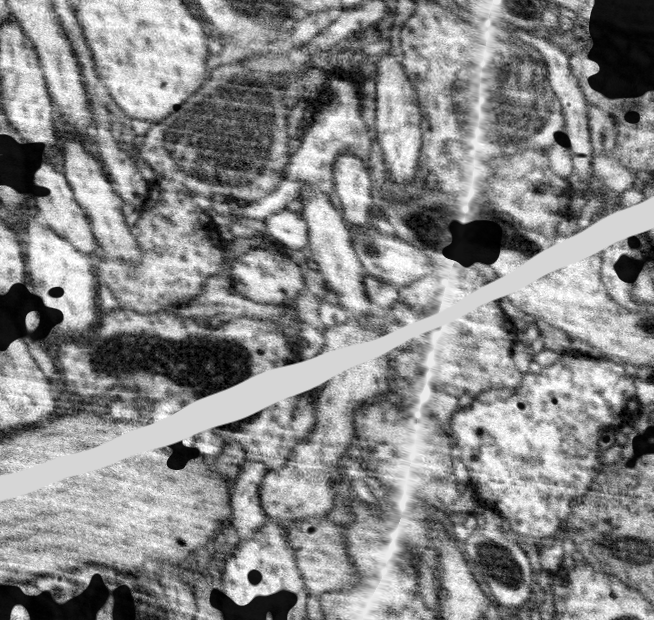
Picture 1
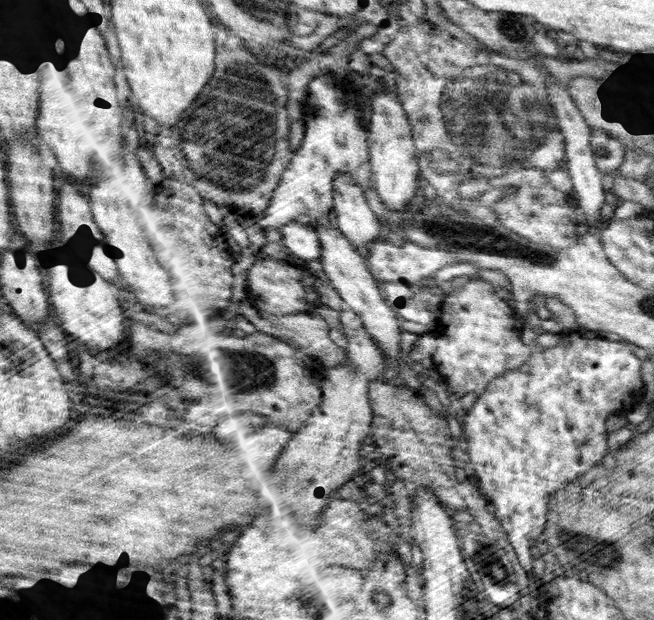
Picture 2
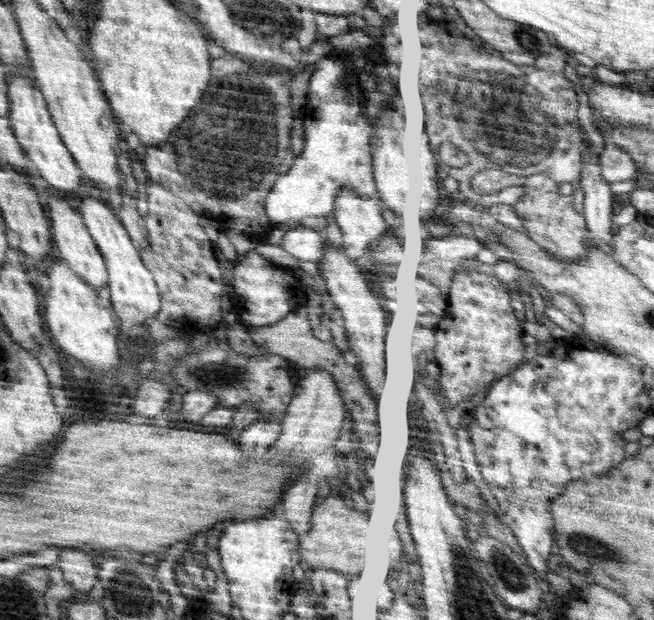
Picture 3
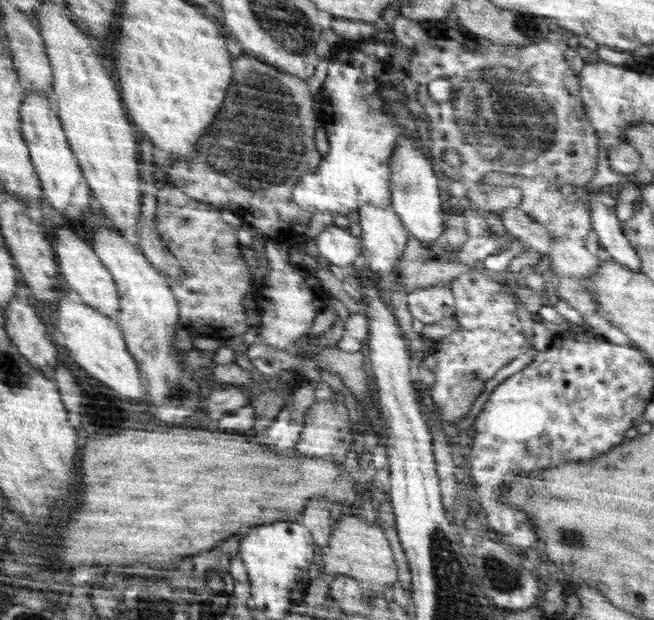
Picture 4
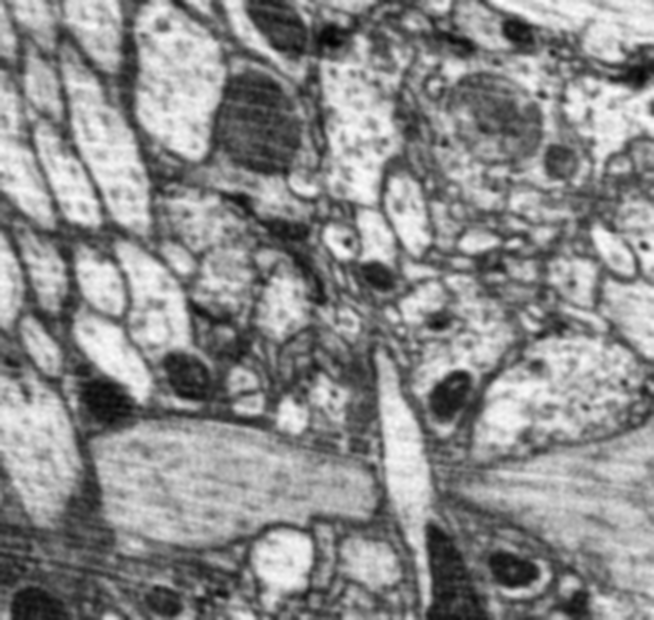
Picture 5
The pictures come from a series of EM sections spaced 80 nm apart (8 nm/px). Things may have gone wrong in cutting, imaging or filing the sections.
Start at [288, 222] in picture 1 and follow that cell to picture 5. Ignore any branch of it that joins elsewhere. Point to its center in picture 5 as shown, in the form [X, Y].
[341, 241]

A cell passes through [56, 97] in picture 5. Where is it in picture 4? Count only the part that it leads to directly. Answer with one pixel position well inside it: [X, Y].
[33, 65]

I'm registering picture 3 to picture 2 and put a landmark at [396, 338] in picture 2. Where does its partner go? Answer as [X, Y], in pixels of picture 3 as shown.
[376, 329]

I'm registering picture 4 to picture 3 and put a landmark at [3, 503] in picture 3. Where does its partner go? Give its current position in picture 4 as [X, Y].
[20, 524]

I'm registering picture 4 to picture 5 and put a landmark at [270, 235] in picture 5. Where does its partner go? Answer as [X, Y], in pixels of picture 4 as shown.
[270, 248]

